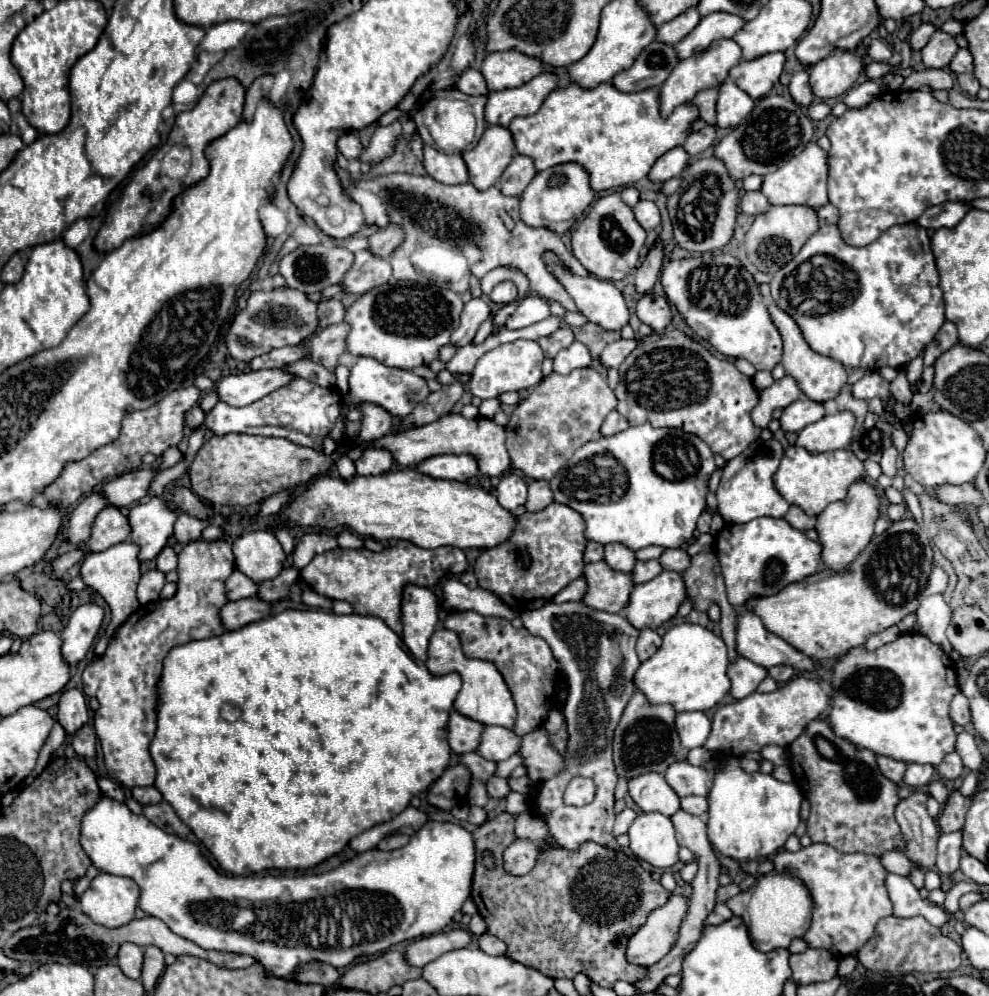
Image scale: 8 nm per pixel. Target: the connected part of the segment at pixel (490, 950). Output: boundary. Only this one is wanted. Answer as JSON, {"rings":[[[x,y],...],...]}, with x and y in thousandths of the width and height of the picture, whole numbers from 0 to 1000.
{"rings":[[[493,937],[483,941],[483,951],[493,959],[510,959],[512,957],[512,949],[504,941],[493,939]]]}

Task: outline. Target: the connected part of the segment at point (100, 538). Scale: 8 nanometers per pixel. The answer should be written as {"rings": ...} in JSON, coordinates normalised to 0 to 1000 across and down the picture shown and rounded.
{"rings":[[[105,509],[93,525],[93,535],[87,549],[89,553],[107,553],[109,549],[123,545],[129,539],[131,539],[129,521],[117,509]]]}

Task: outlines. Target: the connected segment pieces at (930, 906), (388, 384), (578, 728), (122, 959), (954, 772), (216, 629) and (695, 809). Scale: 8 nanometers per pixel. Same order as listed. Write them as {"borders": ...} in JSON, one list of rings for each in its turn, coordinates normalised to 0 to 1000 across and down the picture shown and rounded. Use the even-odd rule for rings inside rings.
{"borders":[[[[900,877],[898,883],[896,883],[896,891],[898,891],[900,903],[902,903],[906,921],[926,921],[926,919],[932,919],[946,931],[952,931],[959,925],[959,917],[952,911],[932,903],[928,893],[920,887],[918,881]]],[[[364,358],[358,368],[354,370],[354,393],[352,397],[348,399],[348,407],[346,407],[346,423],[348,427],[352,425],[352,413],[354,411],[360,411],[368,405],[374,405],[374,407],[382,407],[386,411],[390,411],[394,417],[398,419],[408,419],[413,417],[423,405],[427,405],[431,399],[433,399],[435,391],[431,387],[431,383],[411,370],[396,370],[396,368],[390,368],[386,364],[382,364],[380,360],[376,358]]],[[[552,605],[546,611],[540,613],[532,613],[528,615],[528,626],[530,630],[548,640],[560,660],[564,662],[566,670],[572,676],[572,684],[574,684],[574,702],[570,708],[570,720],[572,720],[572,730],[574,730],[574,748],[572,748],[572,756],[570,756],[570,772],[568,776],[564,776],[562,780],[558,780],[556,784],[550,784],[546,788],[542,788],[542,802],[540,802],[540,812],[546,818],[546,822],[554,828],[556,840],[558,844],[548,844],[542,846],[538,842],[520,842],[512,854],[510,854],[510,872],[516,879],[532,879],[540,872],[544,860],[548,854],[556,852],[556,850],[568,850],[568,852],[584,852],[588,846],[593,844],[601,844],[607,848],[615,848],[621,838],[619,838],[619,828],[621,828],[621,792],[623,792],[623,774],[621,774],[621,766],[619,766],[619,740],[621,740],[621,732],[629,720],[629,714],[633,710],[633,706],[637,704],[639,696],[641,696],[641,674],[645,672],[647,664],[643,658],[643,642],[645,642],[645,632],[639,632],[633,623],[633,619],[625,619],[625,617],[615,617],[611,613],[599,613],[595,609],[590,609],[588,605]],[[580,780],[597,780],[603,786],[603,800],[597,808],[590,810],[576,810],[570,808],[570,792],[576,786],[576,782]]],[[[125,947],[119,955],[119,971],[123,973],[123,977],[131,983],[142,983],[142,975],[144,975],[144,951],[135,949],[135,947]]],[[[961,756],[961,758],[957,758],[954,764],[946,770],[946,774],[950,776],[950,780],[967,784],[967,782],[973,780],[973,776],[975,776],[975,766],[973,766],[973,762],[971,762],[969,756]]],[[[229,541],[188,545],[180,557],[182,581],[178,597],[142,607],[117,632],[101,664],[91,666],[83,676],[85,696],[101,704],[95,732],[101,742],[107,774],[129,792],[156,788],[158,770],[150,750],[158,734],[158,686],[164,678],[166,660],[178,648],[226,636],[220,615],[229,605],[226,583],[237,573],[235,559],[235,547]]],[[[698,798],[698,800],[690,800],[688,810],[690,810],[690,814],[694,814],[694,816],[698,816],[698,818],[714,820],[714,814],[716,814],[716,804],[714,804],[714,800],[704,800],[704,798]]]]}

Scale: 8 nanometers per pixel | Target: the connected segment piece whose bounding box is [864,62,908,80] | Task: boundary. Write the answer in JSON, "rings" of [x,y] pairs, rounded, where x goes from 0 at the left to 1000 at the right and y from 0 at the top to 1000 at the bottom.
{"rings":[[[882,62],[874,67],[874,71],[880,79],[889,80],[895,74],[897,74],[897,72],[908,71],[915,68],[918,67],[916,67],[916,65],[912,67],[912,62],[905,67],[902,67],[901,65],[894,64],[894,63]]]}

